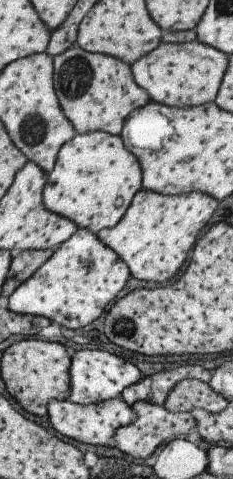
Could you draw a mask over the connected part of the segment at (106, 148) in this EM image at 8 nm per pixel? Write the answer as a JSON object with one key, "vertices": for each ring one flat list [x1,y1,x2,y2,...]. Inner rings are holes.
{"vertices":[[107,132,75,134,64,143,42,191,43,205,71,220,78,228,96,234,121,221,135,194,142,188,142,169,137,157,125,149,121,136]]}

